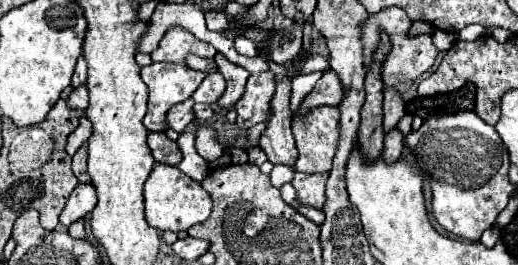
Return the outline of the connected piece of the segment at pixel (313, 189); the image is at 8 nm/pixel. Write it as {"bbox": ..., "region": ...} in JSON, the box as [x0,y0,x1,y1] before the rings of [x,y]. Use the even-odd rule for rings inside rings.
{"bbox":[293,172,327,208],"region":[[[295,172],[293,178],[293,186],[299,194],[299,200],[303,204],[309,204],[313,208],[321,208],[325,202],[325,182],[327,182],[327,174],[303,174],[303,172]]]}

